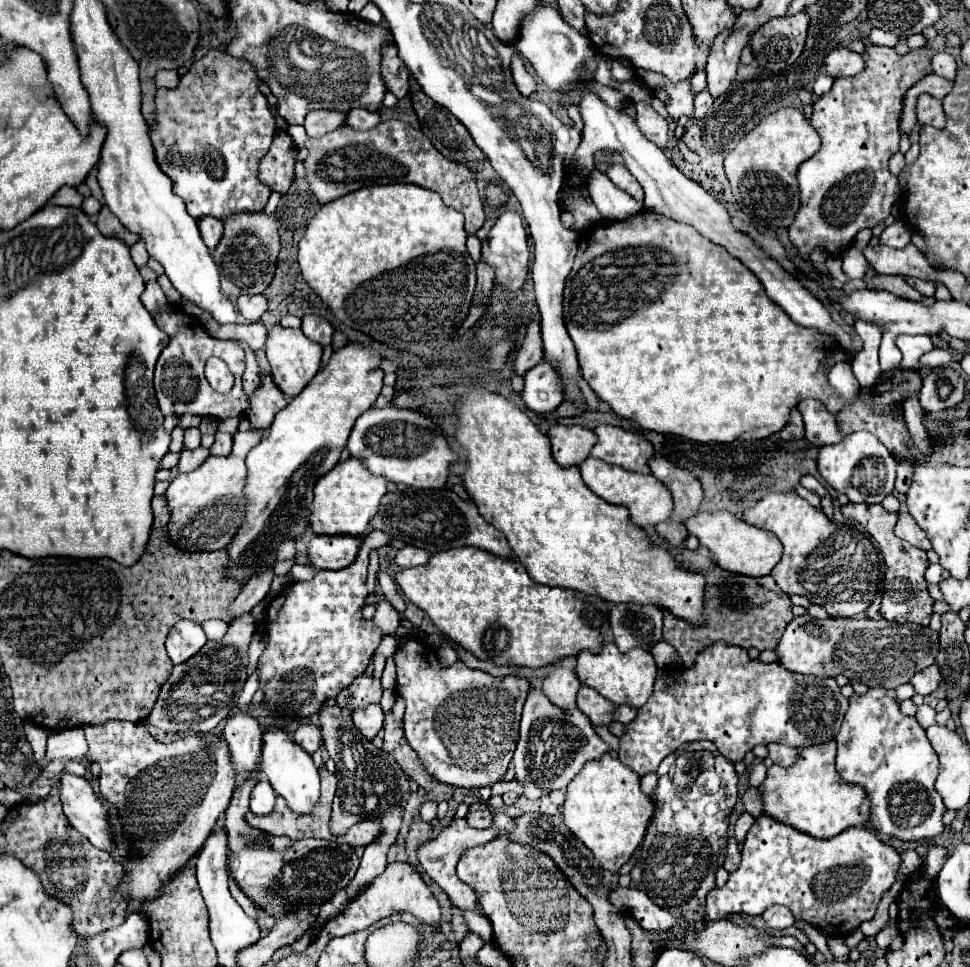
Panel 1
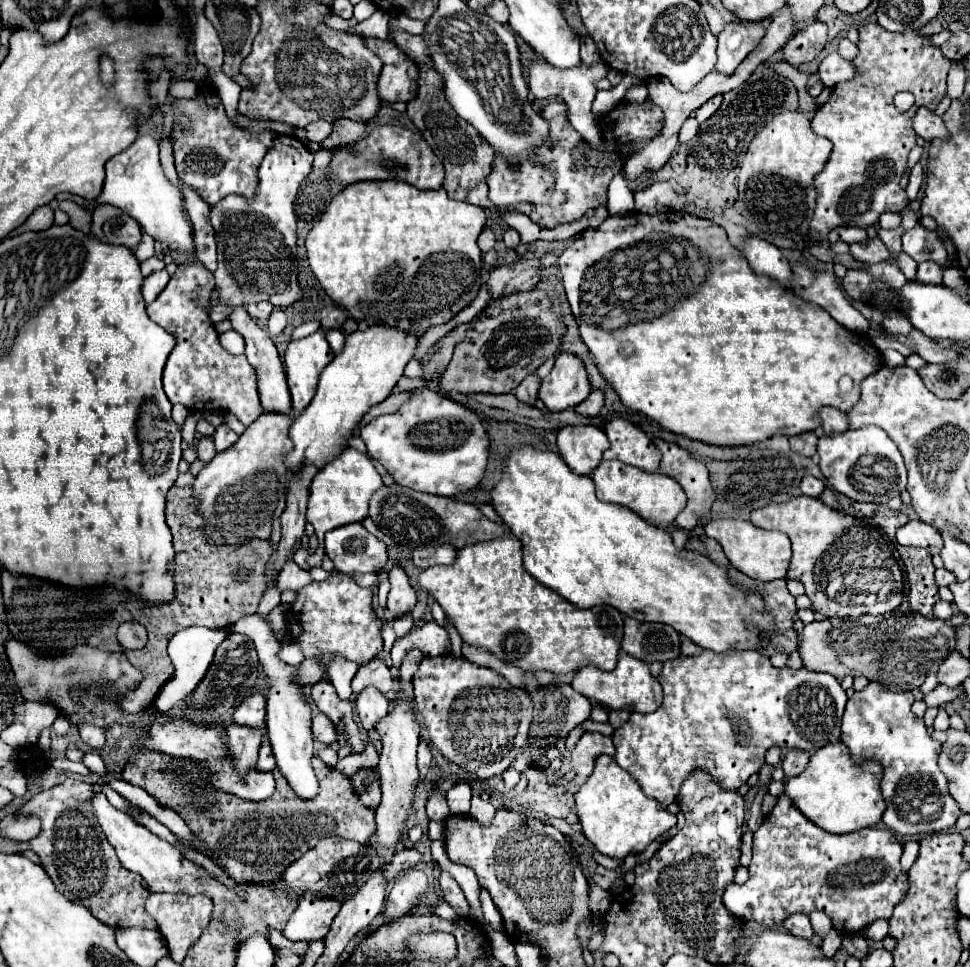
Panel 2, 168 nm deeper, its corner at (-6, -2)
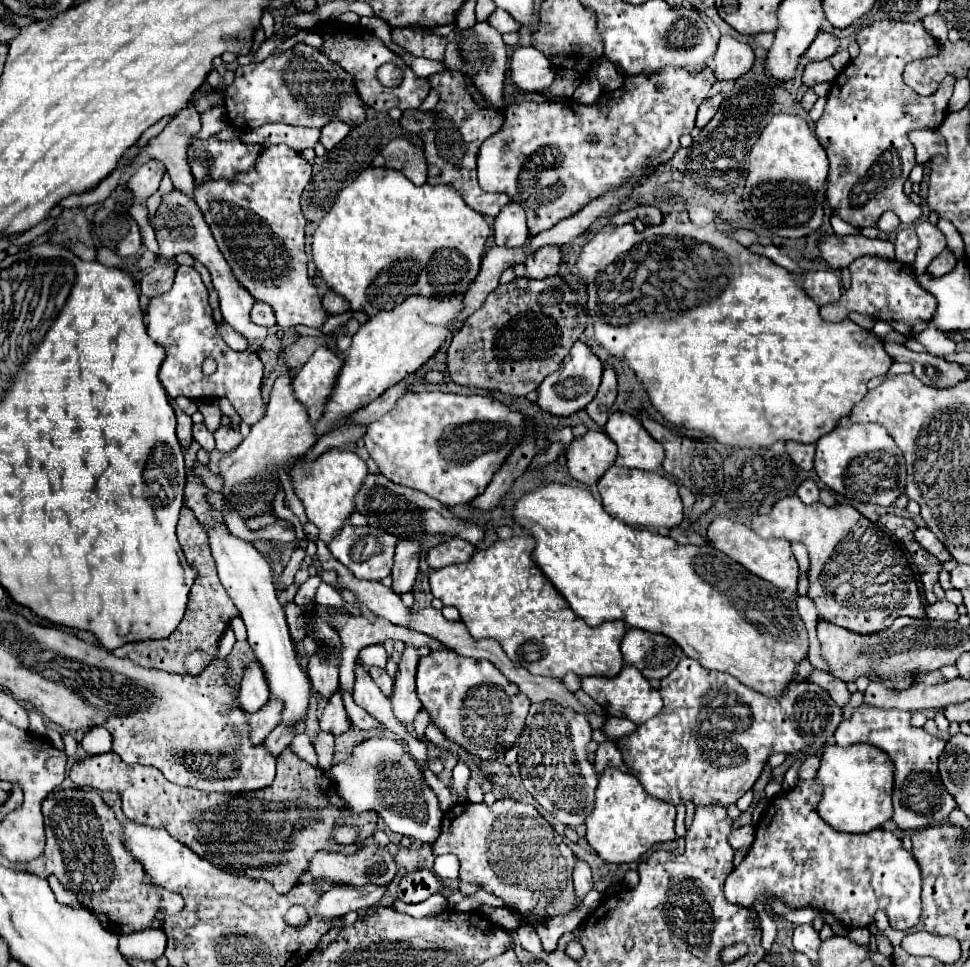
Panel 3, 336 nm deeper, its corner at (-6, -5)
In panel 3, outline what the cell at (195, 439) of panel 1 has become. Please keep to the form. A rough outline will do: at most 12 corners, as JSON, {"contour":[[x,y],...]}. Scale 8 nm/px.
{"contour":[[200,402],[204,426],[210,432],[220,426],[218,402]]}

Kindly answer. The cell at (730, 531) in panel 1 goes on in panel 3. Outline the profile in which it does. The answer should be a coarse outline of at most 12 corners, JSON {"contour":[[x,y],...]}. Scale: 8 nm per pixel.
{"contour":[[728,518],[708,540],[748,572],[796,592],[798,564],[784,538],[762,540]]}

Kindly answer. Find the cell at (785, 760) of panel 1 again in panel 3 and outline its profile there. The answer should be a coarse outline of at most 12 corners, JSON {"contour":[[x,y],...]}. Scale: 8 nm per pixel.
{"contour":[[806,756],[798,768],[800,780],[816,778],[820,756]]}

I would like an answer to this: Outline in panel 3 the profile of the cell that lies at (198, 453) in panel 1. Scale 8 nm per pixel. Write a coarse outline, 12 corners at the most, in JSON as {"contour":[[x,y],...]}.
{"contour":[[194,424],[192,434],[206,452],[214,450],[214,436],[204,424]]}

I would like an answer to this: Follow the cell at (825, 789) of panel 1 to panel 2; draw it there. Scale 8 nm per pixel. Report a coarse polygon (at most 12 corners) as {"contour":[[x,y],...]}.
{"contour":[[820,747],[784,793],[818,827],[882,819],[882,765]]}

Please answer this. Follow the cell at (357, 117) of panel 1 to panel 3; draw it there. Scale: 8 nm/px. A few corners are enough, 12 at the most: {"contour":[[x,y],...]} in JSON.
{"contour":[[332,120],[322,128],[320,142],[332,150],[348,134],[350,126]]}

